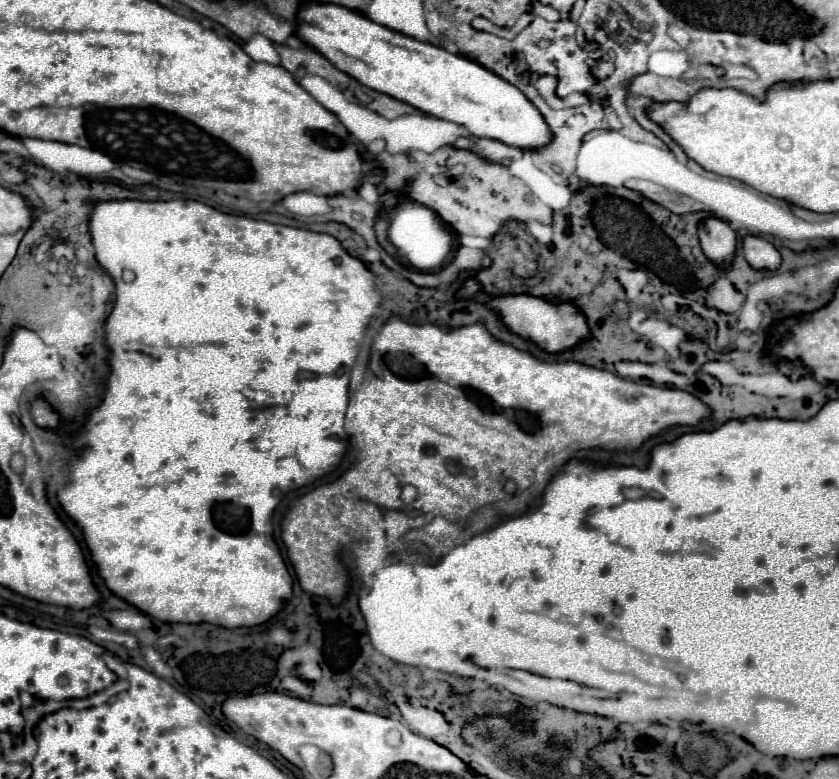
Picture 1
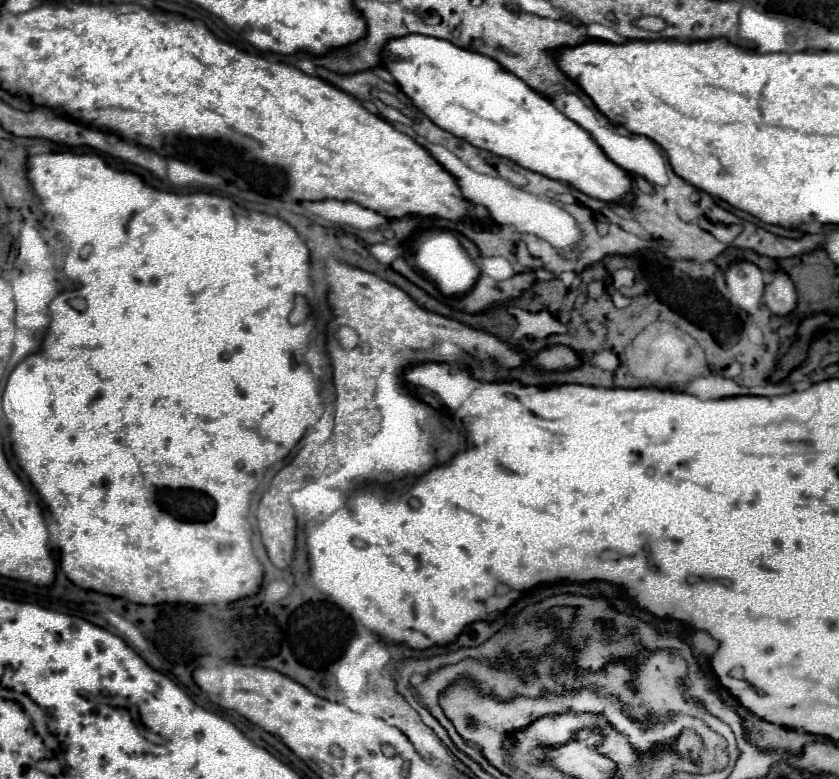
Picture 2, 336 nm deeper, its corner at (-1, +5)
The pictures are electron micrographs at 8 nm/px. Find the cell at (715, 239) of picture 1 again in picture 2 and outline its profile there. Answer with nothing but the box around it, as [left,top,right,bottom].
[726,264,764,314]

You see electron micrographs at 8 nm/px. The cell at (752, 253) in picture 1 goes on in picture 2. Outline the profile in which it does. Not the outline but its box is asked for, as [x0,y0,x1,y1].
[764,272,798,316]

